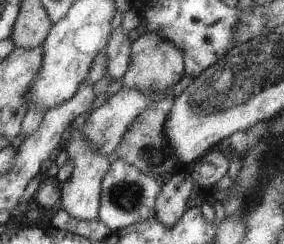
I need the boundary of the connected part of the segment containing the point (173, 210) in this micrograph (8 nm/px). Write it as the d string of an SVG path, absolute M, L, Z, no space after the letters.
M184 167L164 180L161 192L157 195L156 208L157 218L165 226L175 226L187 212L187 204L195 184L190 169Z

